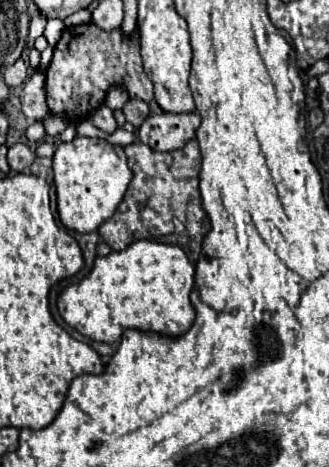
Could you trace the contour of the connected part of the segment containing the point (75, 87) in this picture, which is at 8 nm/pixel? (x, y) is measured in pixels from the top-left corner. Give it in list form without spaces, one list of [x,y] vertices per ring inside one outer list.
[[[94,23],[64,29],[46,71],[44,91],[48,111],[68,123],[90,119],[92,113],[104,103],[108,89],[114,85],[124,85],[130,99],[140,99],[146,103],[154,101],[152,81],[142,69],[138,31],[132,35],[122,35],[120,29],[102,31]]]

